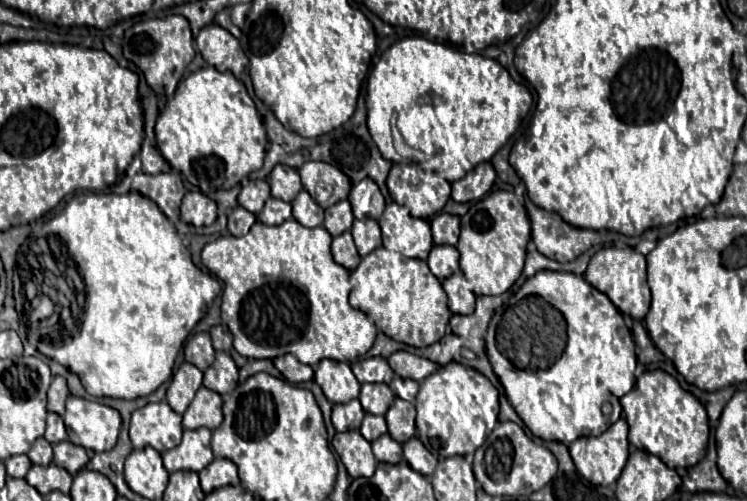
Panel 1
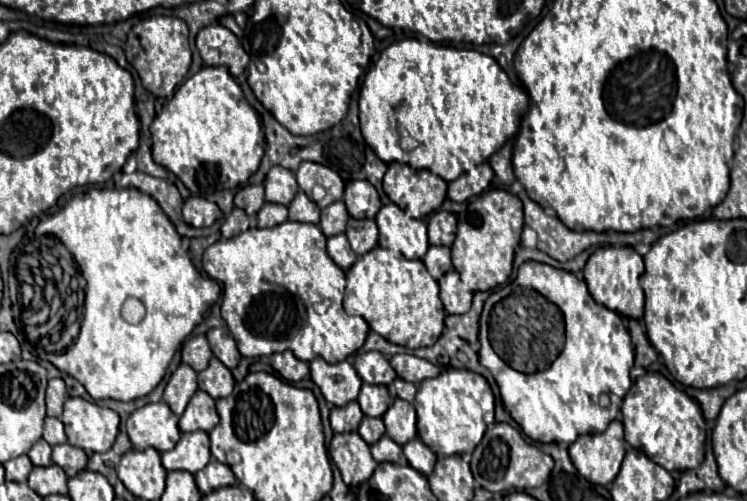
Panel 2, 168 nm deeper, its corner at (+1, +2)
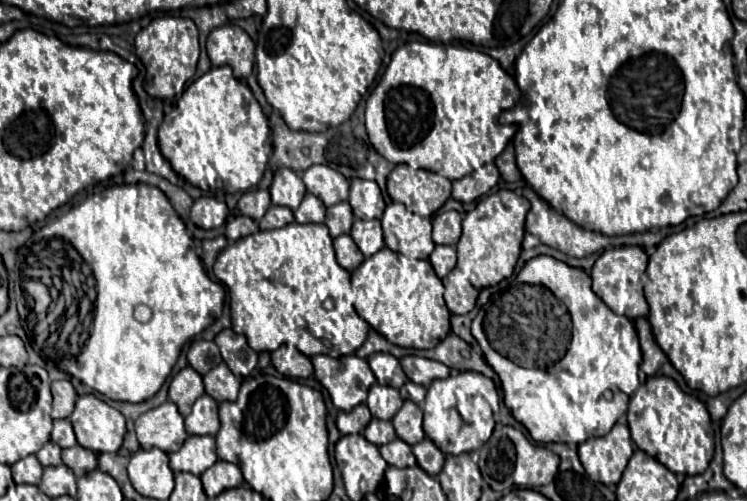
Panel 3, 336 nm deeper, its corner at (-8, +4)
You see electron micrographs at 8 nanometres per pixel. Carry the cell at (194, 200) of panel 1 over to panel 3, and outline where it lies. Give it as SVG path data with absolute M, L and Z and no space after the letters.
M199 198L193 202L193 208L191 208L191 220L199 226L199 228L205 228L205 230L211 230L211 228L217 228L225 222L227 218L227 204L225 202L219 202L215 198Z

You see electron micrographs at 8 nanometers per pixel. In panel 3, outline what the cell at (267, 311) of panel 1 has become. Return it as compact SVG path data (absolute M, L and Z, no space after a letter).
M289 224L277 230L261 230L231 242L213 266L219 282L229 290L233 330L247 338L247 344L257 352L273 352L283 344L293 344L307 356L353 354L367 338L369 324L355 312L355 292L349 282L349 273L335 260L333 240L325 224Z

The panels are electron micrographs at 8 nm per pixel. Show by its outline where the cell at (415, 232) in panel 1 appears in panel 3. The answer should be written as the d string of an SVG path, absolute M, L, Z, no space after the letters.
M391 202L381 218L385 246L407 258L429 258L435 244L431 240L431 220L407 212L403 204Z

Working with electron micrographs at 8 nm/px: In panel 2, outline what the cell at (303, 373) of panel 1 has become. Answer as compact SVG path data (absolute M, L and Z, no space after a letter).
M286 350L282 354L272 354L270 356L270 364L288 382L298 382L310 372L308 362L298 360L290 350Z

